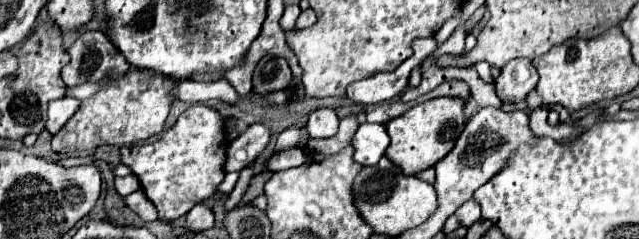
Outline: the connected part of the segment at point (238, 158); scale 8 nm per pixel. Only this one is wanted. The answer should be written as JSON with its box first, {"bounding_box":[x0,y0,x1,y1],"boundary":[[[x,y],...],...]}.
{"bounding_box":[224,124,270,172],"boundary":[[[252,124],[236,140],[228,144],[228,156],[224,160],[224,172],[240,172],[256,160],[256,156],[266,148],[270,140],[270,130],[264,124]]]}

